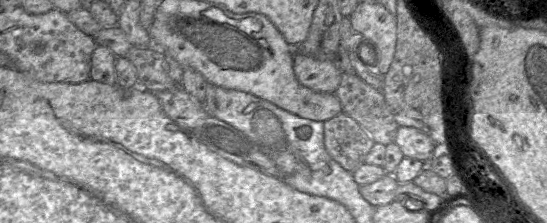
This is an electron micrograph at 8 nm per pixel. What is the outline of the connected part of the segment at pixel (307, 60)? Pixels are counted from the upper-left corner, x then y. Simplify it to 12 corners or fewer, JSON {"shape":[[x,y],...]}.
{"shape":[[295,51],[297,80],[334,93],[342,72],[330,58]]}

